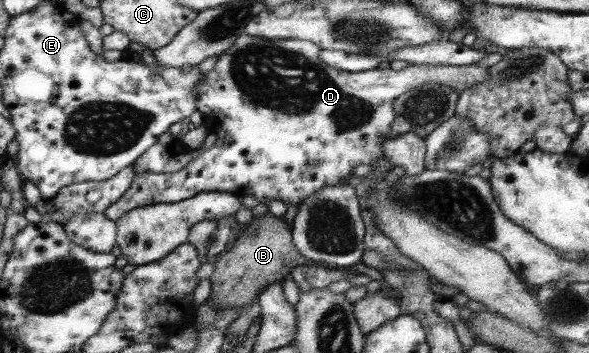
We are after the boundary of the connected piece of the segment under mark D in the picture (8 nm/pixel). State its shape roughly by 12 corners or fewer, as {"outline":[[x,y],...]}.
{"outline":[[240,34],[198,84],[212,149],[113,222],[200,192],[300,202],[383,157],[393,102],[487,67],[347,72]]}

